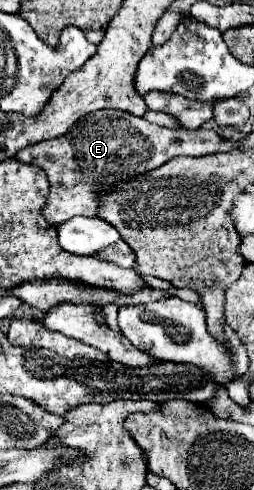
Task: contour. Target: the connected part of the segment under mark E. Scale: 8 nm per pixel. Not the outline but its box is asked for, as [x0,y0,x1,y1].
[16,109,236,225]

